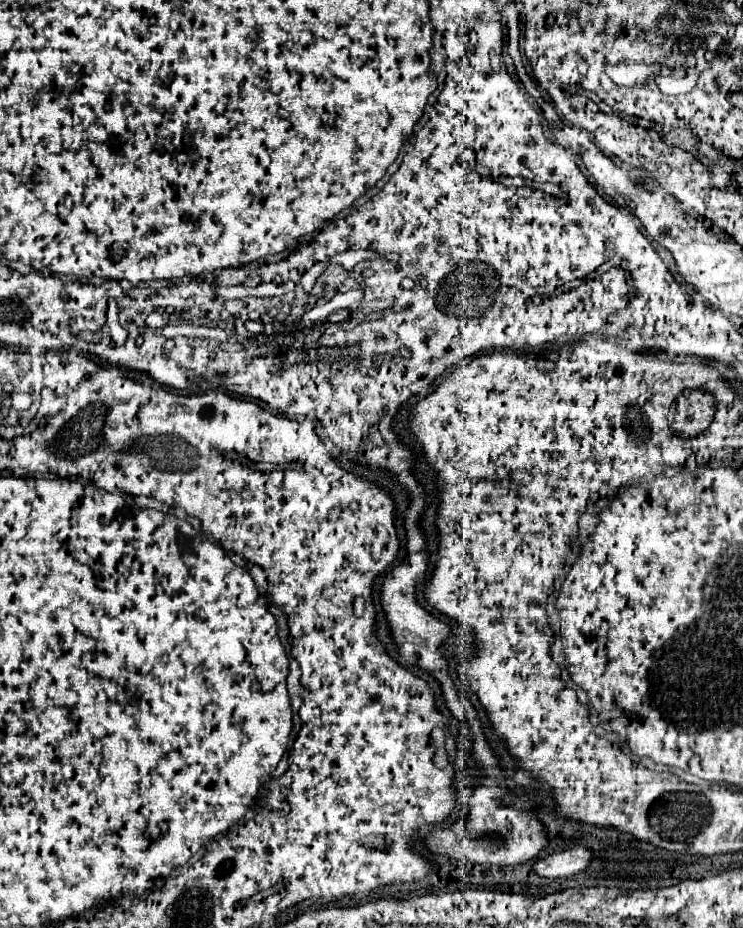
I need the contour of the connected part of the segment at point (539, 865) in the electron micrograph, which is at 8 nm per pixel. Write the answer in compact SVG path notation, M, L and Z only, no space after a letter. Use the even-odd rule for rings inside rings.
M573 847L567 851L557 851L551 853L539 861L533 863L531 871L539 877L547 879L559 879L559 877L569 877L579 871L583 871L591 861L591 851L585 847Z

